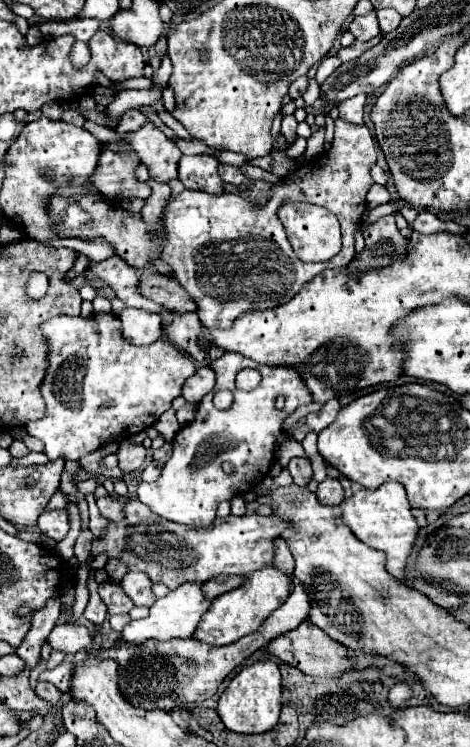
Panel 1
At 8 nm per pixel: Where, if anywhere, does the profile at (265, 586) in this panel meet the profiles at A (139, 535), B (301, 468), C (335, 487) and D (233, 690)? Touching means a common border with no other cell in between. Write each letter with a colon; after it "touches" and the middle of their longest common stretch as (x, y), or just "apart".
A: touches (258, 569)
B: apart
C: apart
D: apart

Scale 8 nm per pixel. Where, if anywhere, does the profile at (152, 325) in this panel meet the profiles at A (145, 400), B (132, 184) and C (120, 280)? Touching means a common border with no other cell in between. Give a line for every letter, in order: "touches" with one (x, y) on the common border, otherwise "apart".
A: touches (128, 341)
B: apart
C: touches (138, 308)

